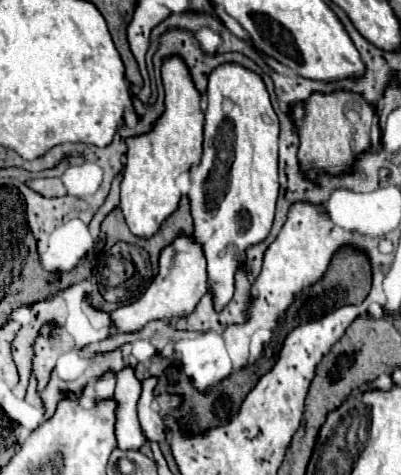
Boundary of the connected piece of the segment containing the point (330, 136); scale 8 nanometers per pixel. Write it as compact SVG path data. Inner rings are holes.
M312 92L304 104L304 116L300 126L298 160L302 162L302 170L306 170L310 176L314 176L314 172L344 172L346 166L350 166L350 162L354 160L354 154L370 146L372 118L372 104L366 102L366 98L358 92Z

